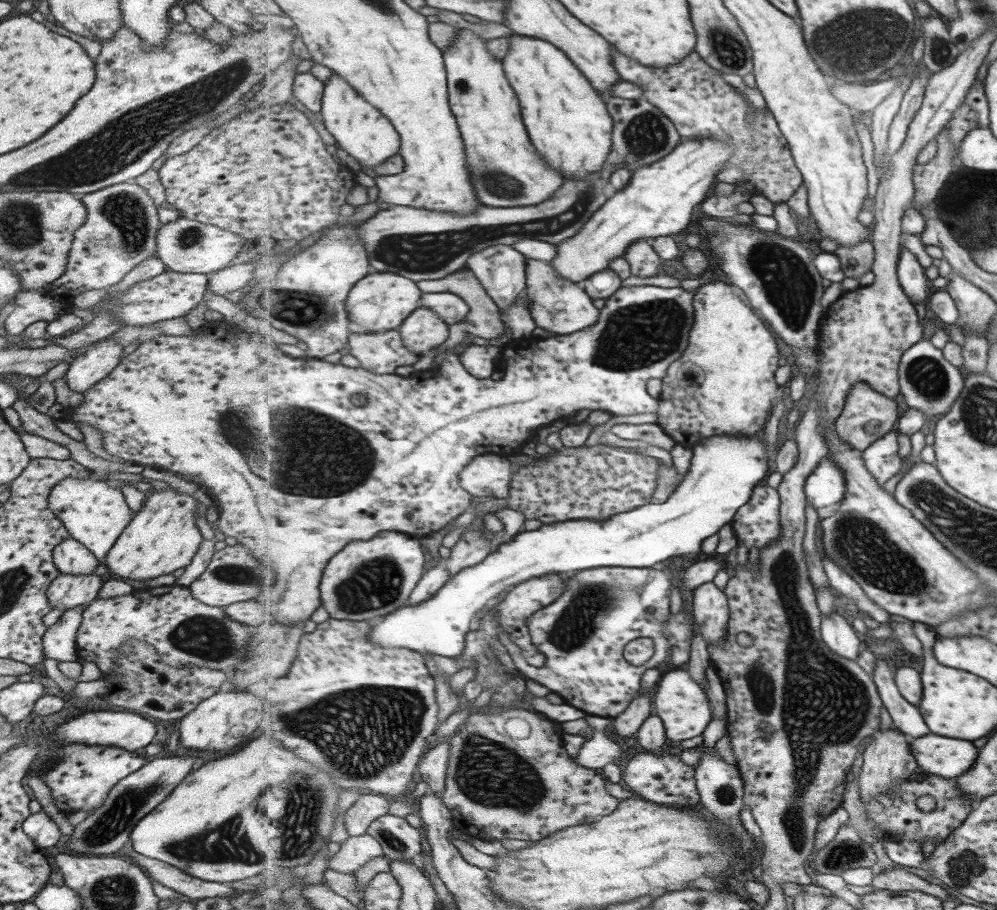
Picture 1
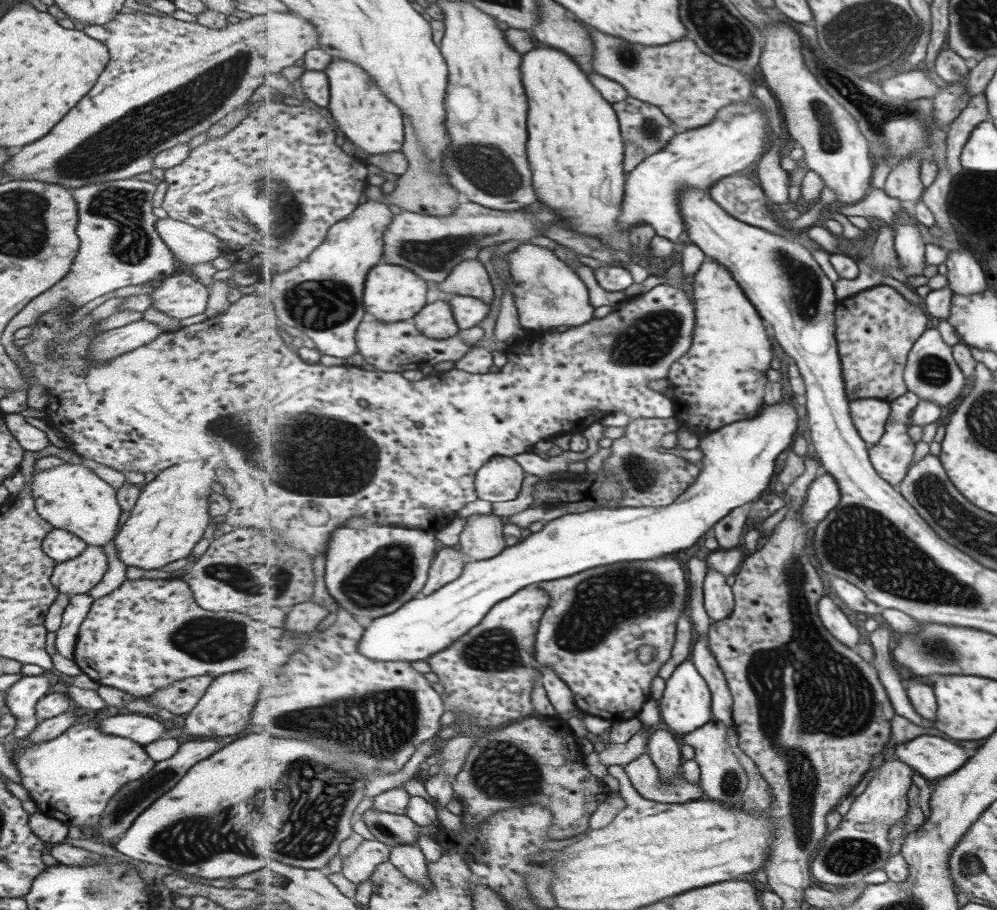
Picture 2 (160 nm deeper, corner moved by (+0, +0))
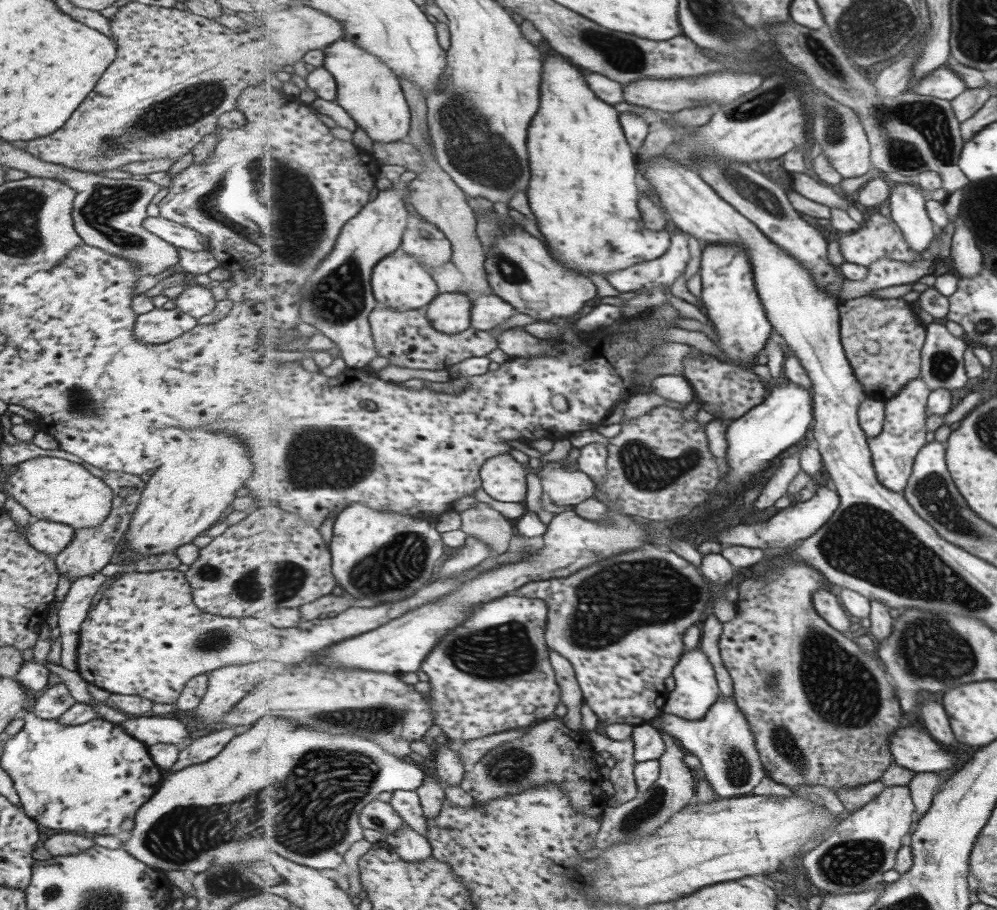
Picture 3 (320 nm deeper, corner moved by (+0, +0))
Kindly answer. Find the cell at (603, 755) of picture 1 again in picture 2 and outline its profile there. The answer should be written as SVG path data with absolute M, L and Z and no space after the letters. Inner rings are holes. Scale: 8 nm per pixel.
M647 728L641 730L629 743L614 744L607 743L603 752L597 753L599 761L605 766L621 765L625 766L640 756L648 754L650 735Z

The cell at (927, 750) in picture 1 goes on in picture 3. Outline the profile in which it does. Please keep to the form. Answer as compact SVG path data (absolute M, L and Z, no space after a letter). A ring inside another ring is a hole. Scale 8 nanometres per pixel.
M899 728L891 736L891 753L895 763L915 773L941 772L951 768L955 754L941 748L933 738L921 728Z

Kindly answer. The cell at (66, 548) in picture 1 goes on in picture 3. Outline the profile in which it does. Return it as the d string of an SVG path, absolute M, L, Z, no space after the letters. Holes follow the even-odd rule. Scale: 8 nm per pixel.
M31 519L26 526L26 541L39 552L54 556L70 544L74 530L63 523Z

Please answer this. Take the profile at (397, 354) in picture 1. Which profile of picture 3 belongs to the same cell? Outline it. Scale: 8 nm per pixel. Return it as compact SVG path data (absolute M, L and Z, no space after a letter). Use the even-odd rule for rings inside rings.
M379 305L371 312L370 323L380 356L388 358L391 365L403 368L448 370L463 360L474 356L487 356L489 352L499 348L497 336L473 326L460 333L438 331L427 318L425 308L399 312L389 306Z

